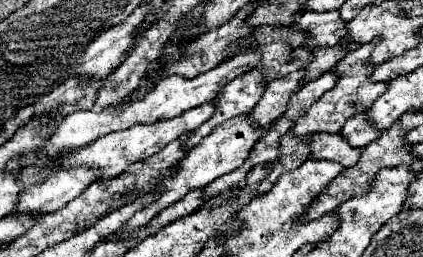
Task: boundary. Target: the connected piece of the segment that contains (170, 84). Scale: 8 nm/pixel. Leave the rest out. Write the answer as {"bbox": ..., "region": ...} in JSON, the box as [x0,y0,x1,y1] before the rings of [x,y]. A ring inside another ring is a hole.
{"bbox":[44,51,260,155],"region":[[[246,51],[246,53],[240,53],[240,55],[232,57],[230,61],[222,63],[220,67],[214,67],[214,69],[210,69],[206,73],[196,75],[194,79],[180,77],[180,75],[164,77],[140,101],[122,101],[122,103],[116,103],[112,107],[106,107],[100,113],[94,113],[94,111],[76,111],[72,115],[60,119],[56,131],[52,133],[52,137],[48,139],[48,143],[44,147],[44,153],[46,155],[54,155],[58,151],[74,151],[78,147],[84,147],[84,143],[92,143],[92,139],[98,139],[100,135],[108,135],[112,131],[122,131],[122,129],[128,129],[128,127],[132,127],[136,123],[154,123],[158,119],[176,117],[182,111],[188,111],[192,107],[198,107],[202,103],[212,101],[220,93],[220,87],[224,87],[224,83],[230,83],[232,79],[236,79],[236,77],[252,71],[256,67],[256,63],[260,63],[260,51]]]}

